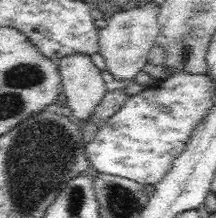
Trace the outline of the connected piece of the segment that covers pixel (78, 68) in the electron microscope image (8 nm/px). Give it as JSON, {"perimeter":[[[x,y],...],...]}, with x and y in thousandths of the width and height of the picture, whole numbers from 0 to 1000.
{"perimeter":[[[380,243],[319,248],[264,280],[310,486],[343,546],[384,569],[417,550],[495,422],[472,321],[435,298],[417,252]]]}

